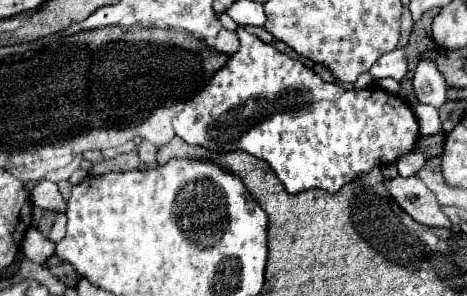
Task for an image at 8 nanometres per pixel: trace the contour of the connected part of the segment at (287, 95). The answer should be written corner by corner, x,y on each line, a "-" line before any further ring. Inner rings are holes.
236,28
240,50
230,56
226,66
214,74
204,90
186,102
184,110
174,118
174,132
186,144
202,146
216,154
234,150
248,152
266,160
288,194
320,188
336,194
344,184
380,164
390,164
416,148
420,136
418,122
410,106
396,94
388,94
378,86
350,90
340,84
324,82
314,70
300,60
292,60
270,44
252,36
246,28

